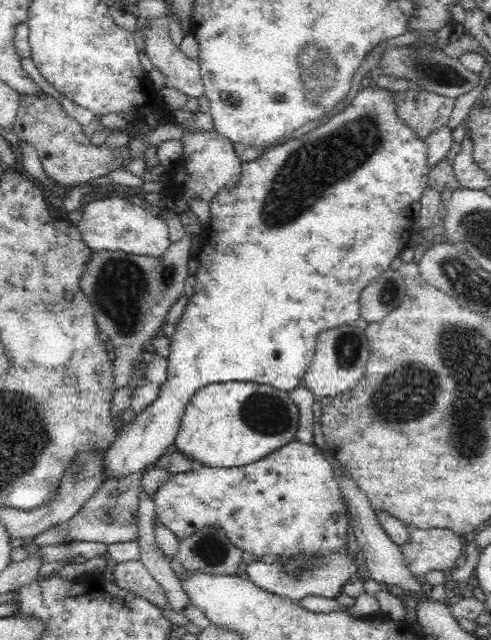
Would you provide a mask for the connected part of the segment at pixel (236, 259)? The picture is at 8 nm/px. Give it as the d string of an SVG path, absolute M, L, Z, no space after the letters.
M370 84L368 87L361 89L356 97L354 97L354 101L346 106L341 112L334 114L332 117L328 117L328 120L317 126L314 130L309 131L308 133L300 136L298 138L290 138L286 143L280 144L279 146L274 146L272 148L268 148L260 155L257 155L257 158L253 161L244 162L241 165L241 178L239 179L238 183L234 185L233 188L222 188L210 201L209 206L212 209L212 221L210 221L210 227L208 229L204 229L202 232L204 235L200 235L201 243L199 248L199 270L198 273L195 275L195 288L194 293L189 299L188 303L186 304L186 309L183 311L182 317L179 319L179 322L176 325L175 333L170 337L170 355L167 357L167 380L161 384L161 390L156 398L156 401L153 401L142 413L139 413L136 416L136 419L129 424L123 423L122 427L118 430L117 438L115 439L112 446L110 446L105 451L105 457L103 458L103 478L102 483L105 481L122 481L122 479L126 479L126 477L132 475L132 473L140 473L145 472L147 467L151 464L155 464L159 461L162 455L165 453L165 449L168 448L171 444L174 444L174 441L178 435L178 429L180 429L181 419L183 416L183 412L188 405L188 401L190 401L190 397L194 395L194 392L197 392L200 388L204 388L207 385L214 384L214 383L227 383L230 381L250 381L251 383L258 383L258 384L266 384L271 385L276 389L281 389L282 391L291 392L295 387L300 385L300 379L302 376L305 375L305 371L310 365L310 361L314 355L314 347L315 341L318 337L318 334L321 331L329 330L339 325L348 325L355 323L356 320L360 317L360 313L358 313L358 309L360 309L360 303L358 303L358 299L360 299L360 293L362 293L362 289L366 287L366 285L370 285L372 281L374 281L374 277L378 277L378 275L383 274L390 265L392 265L392 261L396 259L400 255L400 252L403 251L410 242L410 239L415 234L413 230L413 213L412 213L412 203L414 201L418 201L424 190L428 188L429 182L429 173L432 169L432 165L427 163L428 159L428 146L425 142L426 137L419 137L417 133L413 131L410 127L407 127L399 117L397 117L397 113L395 113L395 109L397 105L395 103L395 97L398 97L398 92L392 90L386 90L384 88L380 88L378 86L374 86L374 84Z

